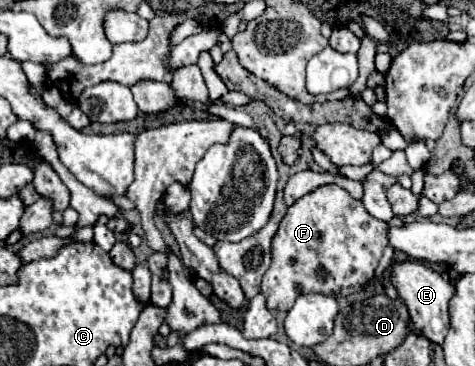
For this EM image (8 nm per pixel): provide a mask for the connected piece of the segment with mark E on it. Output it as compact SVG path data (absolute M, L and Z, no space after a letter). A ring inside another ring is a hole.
M392 261L390 269L392 269L390 281L398 291L398 297L406 303L416 331L420 331L432 343L440 345L446 337L446 325L450 325L446 309L448 309L450 297L454 295L454 285L446 277L434 273L432 269L428 269L426 265L422 265L418 261L402 261L402 263Z

